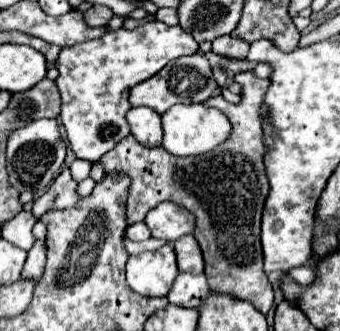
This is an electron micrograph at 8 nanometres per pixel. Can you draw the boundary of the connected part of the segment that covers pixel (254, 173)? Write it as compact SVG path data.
M253 71L237 73L235 81L243 85L241 103L231 105L223 97L211 97L205 101L209 107L217 107L225 113L233 125L231 137L223 145L205 155L175 157L163 147L147 149L129 135L115 149L105 153L99 163L103 165L105 175L117 171L131 179L127 195L127 225L143 221L145 215L161 201L185 207L197 217L195 235L205 257L205 275L211 291L249 301L265 315L273 305L273 289L263 271L259 241L261 211L269 193L269 181L263 167L265 147L259 107L271 81L255 77Z

